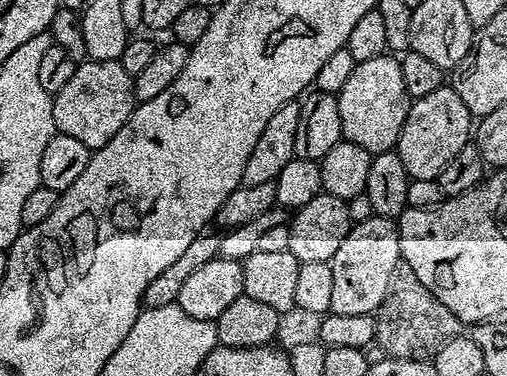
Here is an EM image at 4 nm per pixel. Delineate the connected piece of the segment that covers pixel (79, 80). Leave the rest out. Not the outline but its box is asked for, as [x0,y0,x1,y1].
[54,59,135,149]

